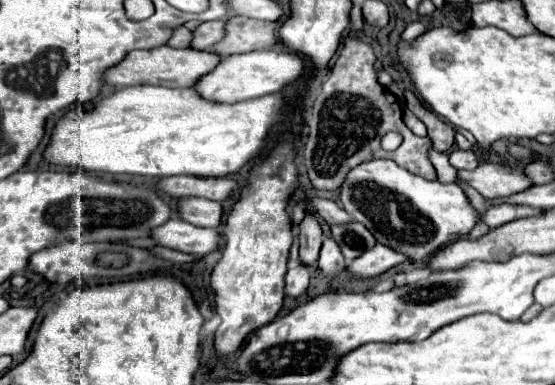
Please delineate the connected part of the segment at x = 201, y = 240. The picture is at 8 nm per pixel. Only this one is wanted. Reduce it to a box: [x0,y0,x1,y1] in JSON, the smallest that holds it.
[152,219,222,257]

